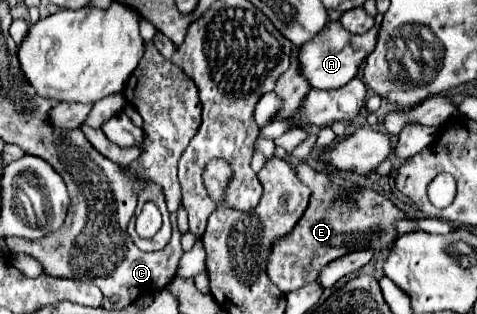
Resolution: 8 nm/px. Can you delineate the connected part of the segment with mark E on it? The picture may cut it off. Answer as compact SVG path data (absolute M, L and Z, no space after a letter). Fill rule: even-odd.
M304 162L296 166L296 172L298 178L302 178L302 182L306 182L308 188L312 190L308 210L302 214L300 222L294 226L290 234L278 238L272 244L272 254L268 256L266 262L268 278L284 294L298 290L308 282L314 282L320 270L328 262L348 252L364 250L364 248L372 248L372 250L390 248L390 244L398 236L392 224L404 218L402 212L390 200L386 200L382 194L370 188L362 188L360 192L350 192L350 194L340 192L336 186L330 184L330 180L322 172L312 170Z

